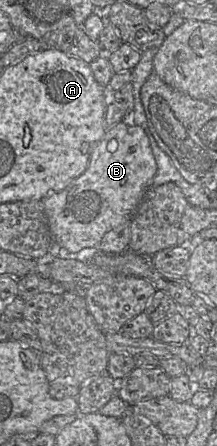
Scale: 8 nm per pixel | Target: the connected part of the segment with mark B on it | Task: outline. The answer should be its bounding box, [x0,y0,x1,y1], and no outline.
[42,121,156,254]

